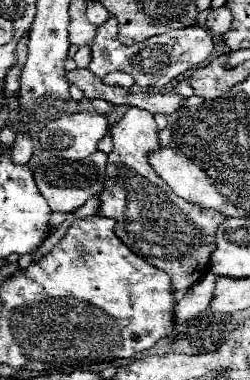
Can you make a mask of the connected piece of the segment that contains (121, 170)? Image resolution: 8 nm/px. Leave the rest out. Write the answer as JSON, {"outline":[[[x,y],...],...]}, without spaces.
{"outline":[[[129,108],[123,118],[113,124],[111,138],[115,148],[107,160],[107,178],[99,194],[97,214],[117,220],[117,238],[127,244],[133,254],[167,272],[173,278],[175,290],[191,288],[209,270],[209,256],[217,246],[215,232],[225,220],[225,214],[181,200],[151,168],[149,154],[161,148],[153,114]]]}

